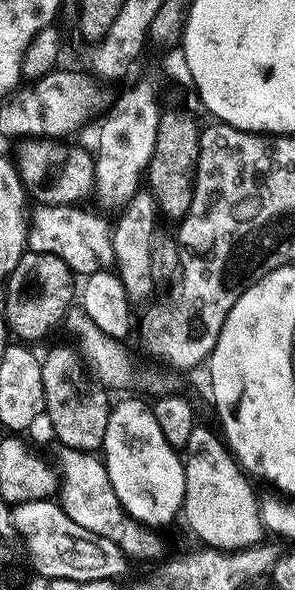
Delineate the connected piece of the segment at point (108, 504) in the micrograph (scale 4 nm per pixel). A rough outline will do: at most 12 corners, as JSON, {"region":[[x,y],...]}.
{"region":[[61,448],[58,504],[125,557],[164,543],[122,507],[96,453]]}

